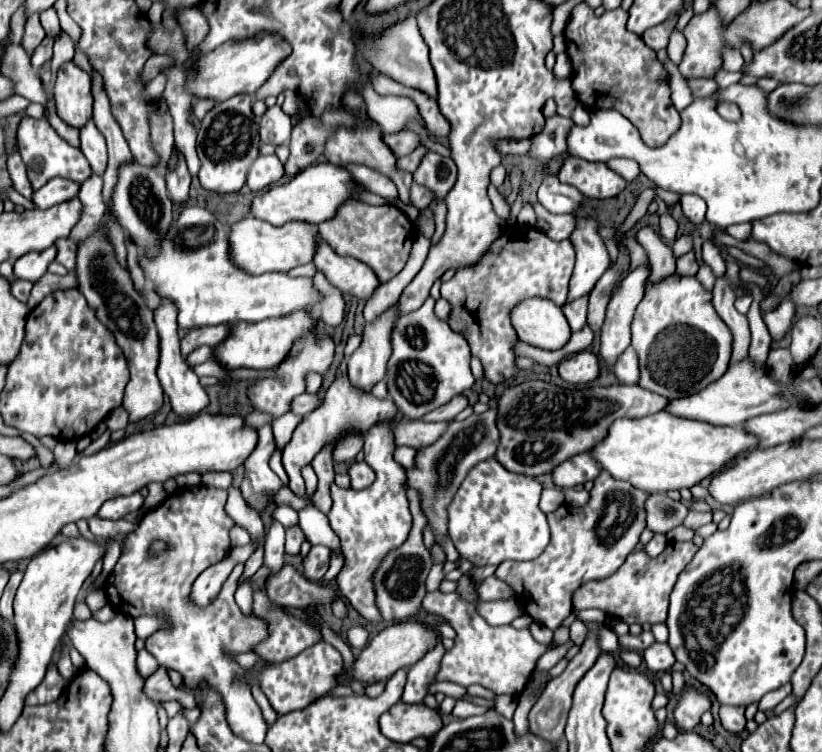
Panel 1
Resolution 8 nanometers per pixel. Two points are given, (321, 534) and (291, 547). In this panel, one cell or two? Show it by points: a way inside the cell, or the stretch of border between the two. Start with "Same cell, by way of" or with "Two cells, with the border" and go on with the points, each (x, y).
Two cells, with the border (298, 525), (300, 527), (300, 530), (302, 530), (302, 532), (304, 533), (305, 540)

